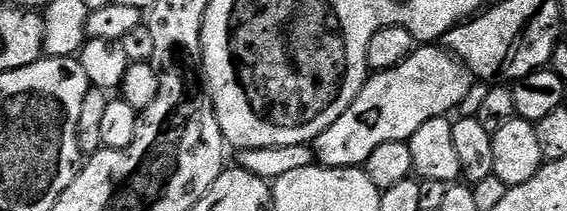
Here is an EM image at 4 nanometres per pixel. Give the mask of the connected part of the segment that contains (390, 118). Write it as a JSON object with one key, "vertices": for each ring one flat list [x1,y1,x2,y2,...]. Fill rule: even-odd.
{"vertices":[[437,45,418,46,413,54,408,55,397,67,370,74,366,78,359,97,351,101,347,113,343,113,343,117,339,117,335,125,323,129,323,133,319,133,319,137,313,139,313,158,323,167,361,167,367,161,367,157,371,157,371,153,379,149,379,145,387,145,387,141,404,143,422,125,427,125,427,121,456,112,474,82,474,75,448,51]]}

